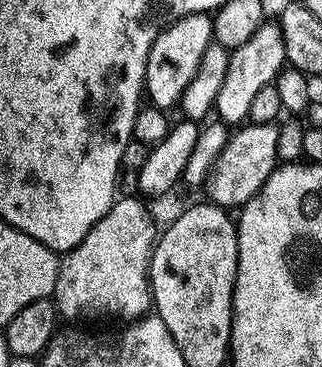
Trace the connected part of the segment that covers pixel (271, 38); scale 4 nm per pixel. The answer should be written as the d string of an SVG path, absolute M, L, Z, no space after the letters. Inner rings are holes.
M262 22L258 31L229 56L227 77L219 91L215 108L220 121L226 125L237 122L240 124L242 121L248 120L251 101L255 98L255 93L259 93L259 89L263 89L263 85L274 82L286 66L281 29L276 22L269 22ZM240 119L242 120L240 121Z

